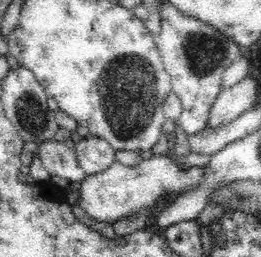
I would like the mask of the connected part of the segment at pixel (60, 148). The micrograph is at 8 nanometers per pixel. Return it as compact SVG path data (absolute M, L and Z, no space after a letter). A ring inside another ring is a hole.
M55 138L45 140L38 149L42 165L51 176L59 176L71 182L85 180L86 174L77 162L76 152L67 147L64 141L57 141Z

